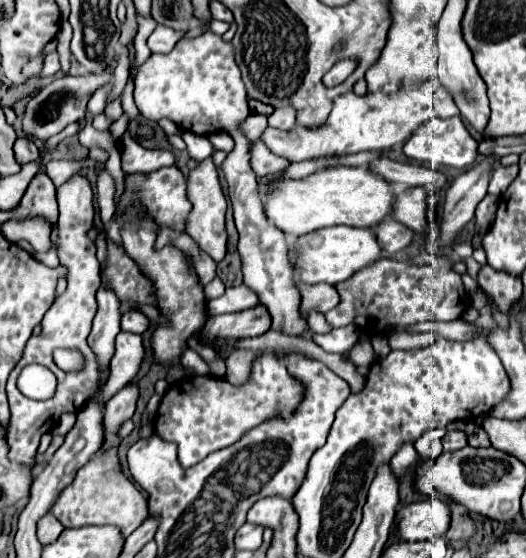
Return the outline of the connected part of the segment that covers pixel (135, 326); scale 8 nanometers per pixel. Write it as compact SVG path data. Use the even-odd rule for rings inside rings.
M126 310L126 312L122 312L120 328L122 328L124 332L142 334L142 332L148 328L148 318L146 318L142 312L138 312L138 310Z

